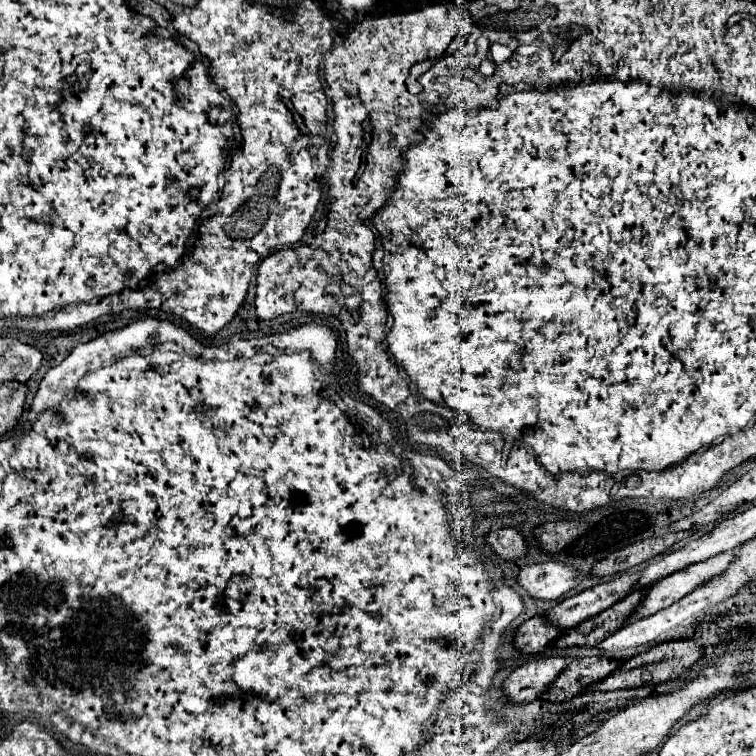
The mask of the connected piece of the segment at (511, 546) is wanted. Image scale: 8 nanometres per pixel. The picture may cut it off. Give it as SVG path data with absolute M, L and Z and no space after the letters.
M517 529L491 531L487 535L487 541L491 543L493 551L507 561L515 561L515 559L521 559L527 555L527 541Z

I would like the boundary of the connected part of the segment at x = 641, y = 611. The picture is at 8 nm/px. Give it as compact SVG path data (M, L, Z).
M739 549L725 551L723 555L715 555L715 559L705 559L703 563L693 563L691 567L683 567L683 571L675 571L675 575L669 575L663 579L663 583L655 583L655 587L649 589L647 597L643 599L641 607L633 613L631 619L639 619L643 615L657 613L659 609L669 607L671 603L683 599L687 593L691 593L701 583L707 583L707 579L713 579L715 575L721 575L733 561Z

